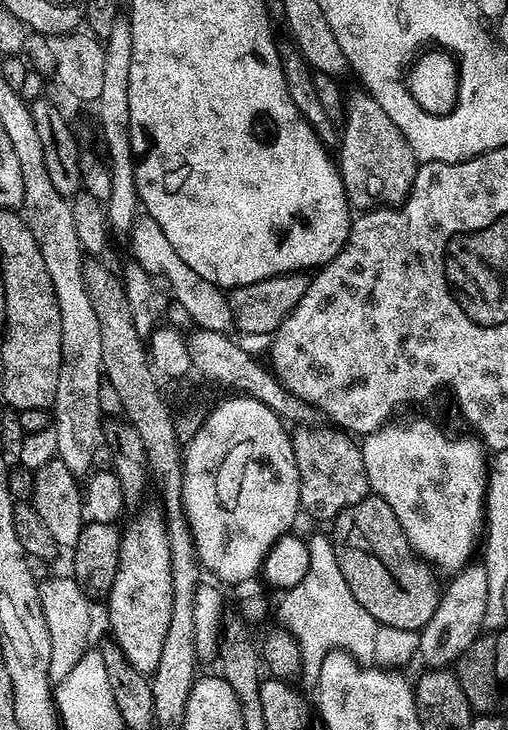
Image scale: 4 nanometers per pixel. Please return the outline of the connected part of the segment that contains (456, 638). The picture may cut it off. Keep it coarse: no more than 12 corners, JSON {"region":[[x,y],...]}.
{"region":[[483,563],[443,589],[418,633],[428,668],[455,665],[479,638],[488,605]]}

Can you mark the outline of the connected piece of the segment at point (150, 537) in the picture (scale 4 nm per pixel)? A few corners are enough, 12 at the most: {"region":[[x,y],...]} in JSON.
{"region":[[168,521],[123,531],[108,592],[114,643],[156,671],[174,610]]}

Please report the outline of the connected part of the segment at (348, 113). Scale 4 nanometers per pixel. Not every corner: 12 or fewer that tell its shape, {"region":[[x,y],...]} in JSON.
{"region":[[367,90],[347,97],[338,167],[349,205],[403,204],[418,167]]}

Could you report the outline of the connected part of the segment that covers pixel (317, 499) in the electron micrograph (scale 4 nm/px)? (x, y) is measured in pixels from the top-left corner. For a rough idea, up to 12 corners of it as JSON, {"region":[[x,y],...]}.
{"region":[[297,427],[300,506],[332,522],[368,497],[360,444]]}

